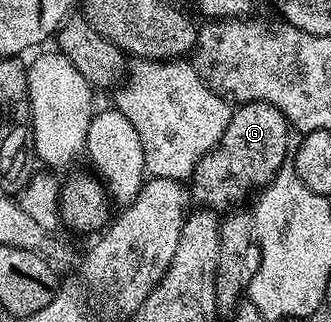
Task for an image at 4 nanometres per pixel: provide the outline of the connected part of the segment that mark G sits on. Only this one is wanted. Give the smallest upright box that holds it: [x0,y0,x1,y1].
[190,101,290,211]

